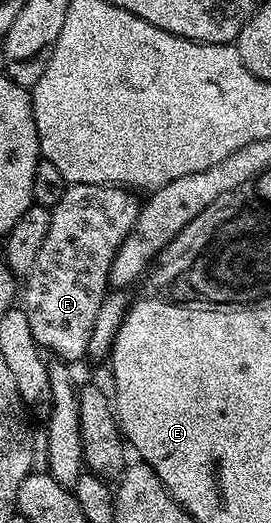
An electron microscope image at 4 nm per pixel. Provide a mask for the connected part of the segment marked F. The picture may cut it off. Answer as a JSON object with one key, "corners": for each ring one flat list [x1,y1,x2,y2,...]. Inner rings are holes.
{"corners":[[69,185,63,199,53,206,47,239,43,239,43,247,35,258,35,267,31,267,29,276,23,281,23,308,31,323,34,339,42,350,50,349,54,358,74,363,88,354,97,308,105,300,110,288,111,263,123,239,127,239,131,227,135,227,135,219,141,210,142,202,139,197,137,201,137,197,136,192,120,185]]}

